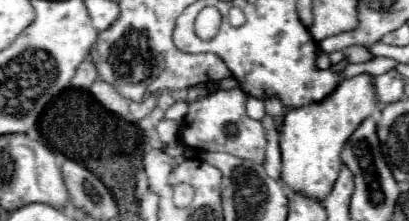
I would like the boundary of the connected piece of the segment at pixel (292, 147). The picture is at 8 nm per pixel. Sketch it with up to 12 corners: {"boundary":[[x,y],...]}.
{"boundary":[[369,75],[291,109],[281,181],[323,201],[341,149],[377,107]]}

